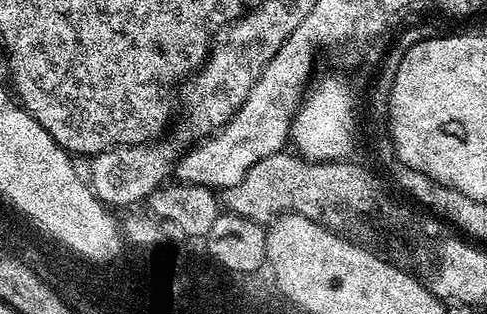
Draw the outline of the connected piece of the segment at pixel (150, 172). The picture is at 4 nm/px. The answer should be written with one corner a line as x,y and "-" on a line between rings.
156,140
142,146
115,146
94,155
90,159
89,185
95,197
105,207
116,208
115,206
131,206
134,202
142,203
154,190
160,189
172,177
181,154
181,150
173,143
163,141

